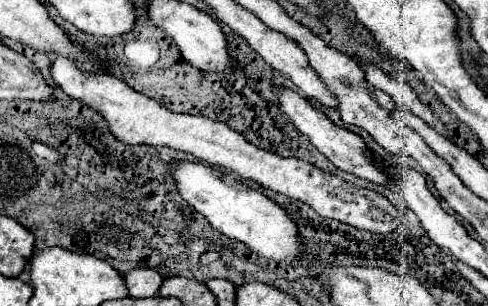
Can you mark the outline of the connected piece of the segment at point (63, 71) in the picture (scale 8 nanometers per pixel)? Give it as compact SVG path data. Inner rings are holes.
M58 56L54 60L50 70L52 70L52 78L58 82L58 86L68 96L98 110L106 118L112 134L126 144L168 146L174 150L188 152L194 158L198 158L200 162L228 168L230 172L236 172L242 178L258 182L262 188L268 188L268 190L284 194L288 198L306 202L324 218L334 218L334 220L350 224L358 230L388 234L388 232L396 232L404 224L404 214L378 192L348 184L334 174L326 174L326 172L318 170L316 166L312 166L306 160L284 158L274 152L262 150L262 148L250 144L242 134L238 134L236 130L228 128L222 122L214 122L204 116L170 112L170 110L162 108L158 102L154 102L152 98L132 90L126 82L118 80L114 74L86 76L76 68L76 64L72 60L62 58L62 56Z

